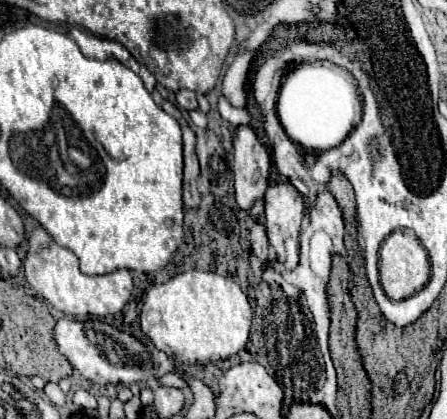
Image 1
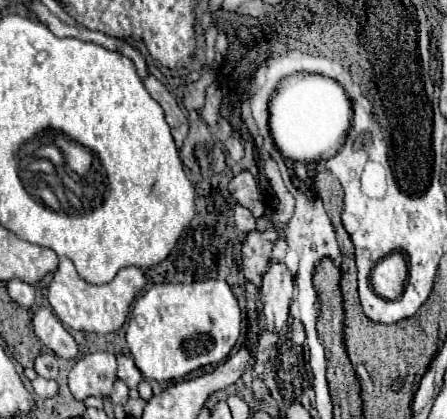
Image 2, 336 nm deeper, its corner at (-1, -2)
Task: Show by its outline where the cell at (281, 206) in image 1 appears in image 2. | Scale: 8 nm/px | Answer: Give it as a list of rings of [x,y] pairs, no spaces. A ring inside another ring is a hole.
[[[272,263],[262,277],[262,315],[266,327],[280,331],[288,319],[288,303],[294,291],[294,277],[284,263]]]

